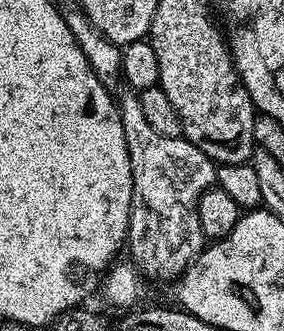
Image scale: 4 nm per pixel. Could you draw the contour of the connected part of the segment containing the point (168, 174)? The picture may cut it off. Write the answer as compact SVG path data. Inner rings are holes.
M127 91L117 104L133 179L125 245L128 250L131 248L130 260L144 278L160 277L171 283L183 276L184 269L205 248L197 207L199 196L215 185L217 166L201 147L193 147L186 137L157 135L145 120L134 92Z

